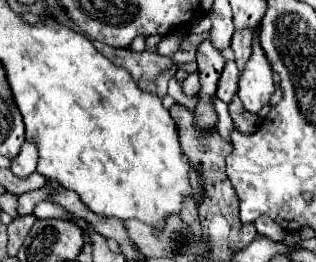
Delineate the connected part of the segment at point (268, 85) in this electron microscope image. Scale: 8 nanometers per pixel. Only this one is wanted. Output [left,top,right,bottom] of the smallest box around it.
[239,28,273,114]

